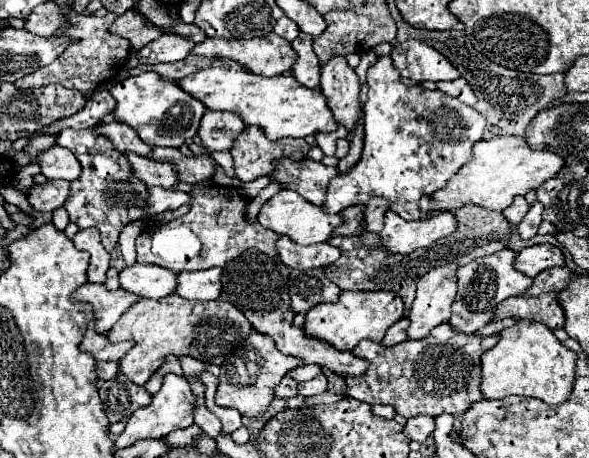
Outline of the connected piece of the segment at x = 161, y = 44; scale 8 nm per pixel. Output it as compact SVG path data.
M164 33L160 39L142 47L138 57L144 65L154 65L154 63L164 63L164 61L174 63L174 61L182 61L186 55L190 55L194 45L196 43L190 37L182 37L176 33Z

